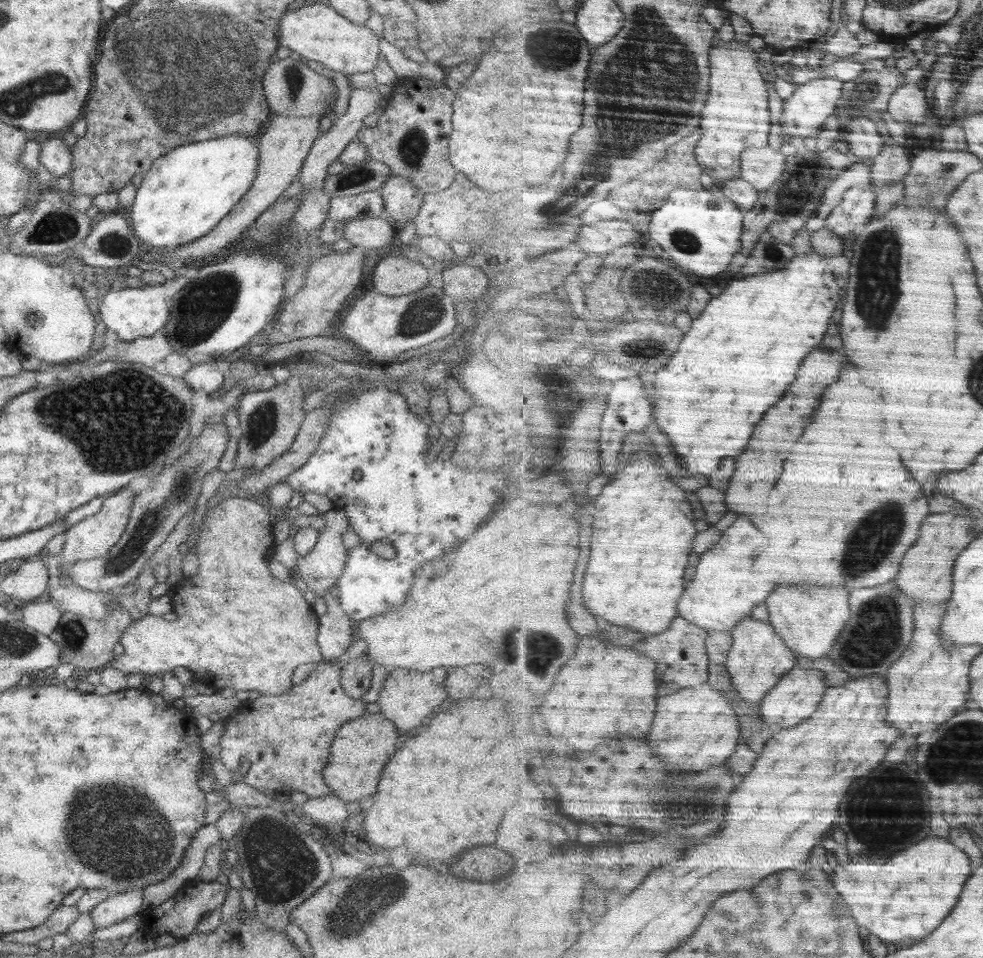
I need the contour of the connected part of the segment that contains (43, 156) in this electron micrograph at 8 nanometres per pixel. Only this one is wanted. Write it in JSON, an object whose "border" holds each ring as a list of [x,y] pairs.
{"border":[[[50,138],[41,145],[39,162],[57,178],[66,176],[72,170],[72,151],[64,138]]]}

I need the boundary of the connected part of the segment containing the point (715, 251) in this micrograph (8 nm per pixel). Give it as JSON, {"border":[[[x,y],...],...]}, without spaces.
{"border":[[[679,188],[669,196],[662,208],[652,214],[652,239],[658,240],[672,256],[667,256],[676,267],[692,268],[694,276],[726,274],[734,256],[742,250],[744,212],[732,200],[726,200],[724,190],[692,190]]]}

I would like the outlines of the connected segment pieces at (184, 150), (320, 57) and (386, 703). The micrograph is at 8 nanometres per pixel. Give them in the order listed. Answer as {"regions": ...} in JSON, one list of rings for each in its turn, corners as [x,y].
{"regions":[[[[232,134],[224,138],[203,140],[174,148],[152,162],[152,166],[136,189],[136,198],[128,209],[131,232],[147,252],[170,250],[186,246],[207,236],[227,216],[232,208],[246,195],[256,177],[258,167],[258,140],[253,136]]],[[[311,1],[299,9],[284,12],[284,16],[278,22],[278,38],[279,44],[289,48],[295,57],[304,57],[308,61],[316,60],[332,73],[342,72],[347,76],[357,72],[373,72],[378,62],[378,54],[381,53],[380,38],[372,29],[365,24],[359,25],[344,18],[325,1]]],[[[390,668],[388,671],[390,675],[377,703],[380,705],[381,714],[395,724],[400,734],[406,734],[408,730],[420,726],[424,718],[434,714],[434,708],[438,708],[449,696],[444,690],[446,668],[436,668],[426,673],[416,673],[408,668]]]]}

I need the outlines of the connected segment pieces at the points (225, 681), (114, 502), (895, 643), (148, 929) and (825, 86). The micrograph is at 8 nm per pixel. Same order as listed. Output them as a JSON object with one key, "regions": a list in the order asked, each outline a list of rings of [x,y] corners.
{"regions":[[[[232,498],[222,499],[216,503],[205,515],[205,521],[200,528],[199,541],[196,544],[196,558],[198,558],[198,573],[192,577],[183,577],[174,585],[174,598],[172,598],[173,612],[177,618],[174,621],[168,621],[162,616],[154,616],[154,614],[146,614],[140,619],[133,620],[132,624],[122,632],[120,636],[120,644],[124,647],[124,653],[117,658],[112,658],[107,666],[117,668],[125,674],[143,674],[147,677],[158,677],[162,674],[172,672],[176,666],[185,666],[192,673],[194,680],[211,686],[217,691],[224,689],[234,689],[235,691],[254,691],[259,692],[262,696],[280,696],[287,694],[293,687],[292,678],[294,669],[298,668],[300,664],[315,664],[320,663],[322,653],[320,652],[320,645],[318,645],[318,616],[314,612],[313,605],[304,599],[304,587],[302,587],[296,580],[292,582],[284,582],[276,579],[270,571],[270,558],[273,556],[275,543],[274,535],[272,534],[273,525],[270,520],[272,516],[268,513],[266,506],[258,500],[247,498]]],[[[129,486],[114,494],[110,494],[103,500],[99,512],[72,525],[65,532],[66,538],[61,549],[62,558],[59,560],[59,570],[64,570],[64,568],[68,568],[68,566],[72,566],[74,562],[80,562],[80,560],[92,560],[106,556],[108,550],[120,540],[120,536],[122,536],[122,532],[124,532],[129,522],[132,501],[135,495]]],[[[896,582],[884,584],[884,586],[868,588],[868,590],[854,590],[851,593],[852,618],[844,629],[832,652],[826,657],[831,658],[840,668],[850,674],[851,680],[864,679],[866,677],[882,676],[888,677],[892,665],[900,660],[901,656],[911,647],[915,639],[916,619],[912,596],[902,594],[902,590],[896,586]]],[[[215,880],[190,882],[178,894],[164,901],[164,903],[157,907],[148,907],[147,911],[139,913],[143,927],[141,930],[145,936],[151,938],[158,937],[161,934],[171,934],[178,939],[187,936],[194,932],[196,925],[202,920],[202,916],[216,910],[216,908],[221,908],[224,900],[226,900],[228,888],[228,884],[221,884]]],[[[838,77],[812,80],[804,85],[799,85],[792,98],[784,100],[784,112],[781,117],[783,133],[788,140],[808,140],[818,134],[828,118],[836,114],[836,106],[844,94],[845,82]]]]}

